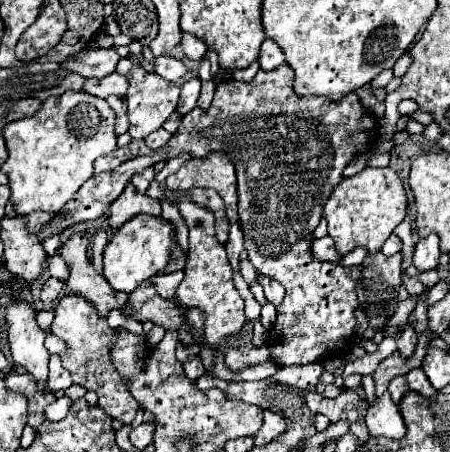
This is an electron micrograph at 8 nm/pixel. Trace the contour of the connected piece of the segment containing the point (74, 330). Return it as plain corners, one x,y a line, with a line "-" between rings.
64,293
54,315
56,317
54,317
50,331
56,337
64,339
66,343
62,365
70,367
74,383
86,389
92,389
98,395
100,407
112,419
118,419
120,423
132,423
138,411
138,401
132,397
132,393
128,393
128,385
120,381
120,375
116,373
112,359
110,359
110,349
112,349
112,343
116,341
118,331
110,327
106,319
100,319
100,315
96,313
96,307
86,297
80,297
76,293

